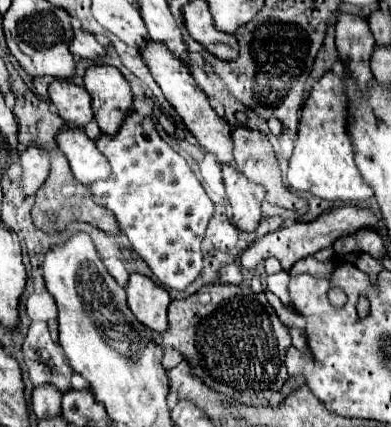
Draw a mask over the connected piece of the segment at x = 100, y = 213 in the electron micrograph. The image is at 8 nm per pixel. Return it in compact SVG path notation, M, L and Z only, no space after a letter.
M51 151L49 159L51 159L49 177L41 185L41 189L35 193L35 205L33 205L33 211L31 211L35 227L45 231L45 233L53 233L53 231L65 229L71 221L81 219L81 221L91 223L93 227L103 229L105 233L119 233L119 225L115 221L115 215L109 209L105 209L101 205L95 205L89 187L75 181L65 155L61 151Z

